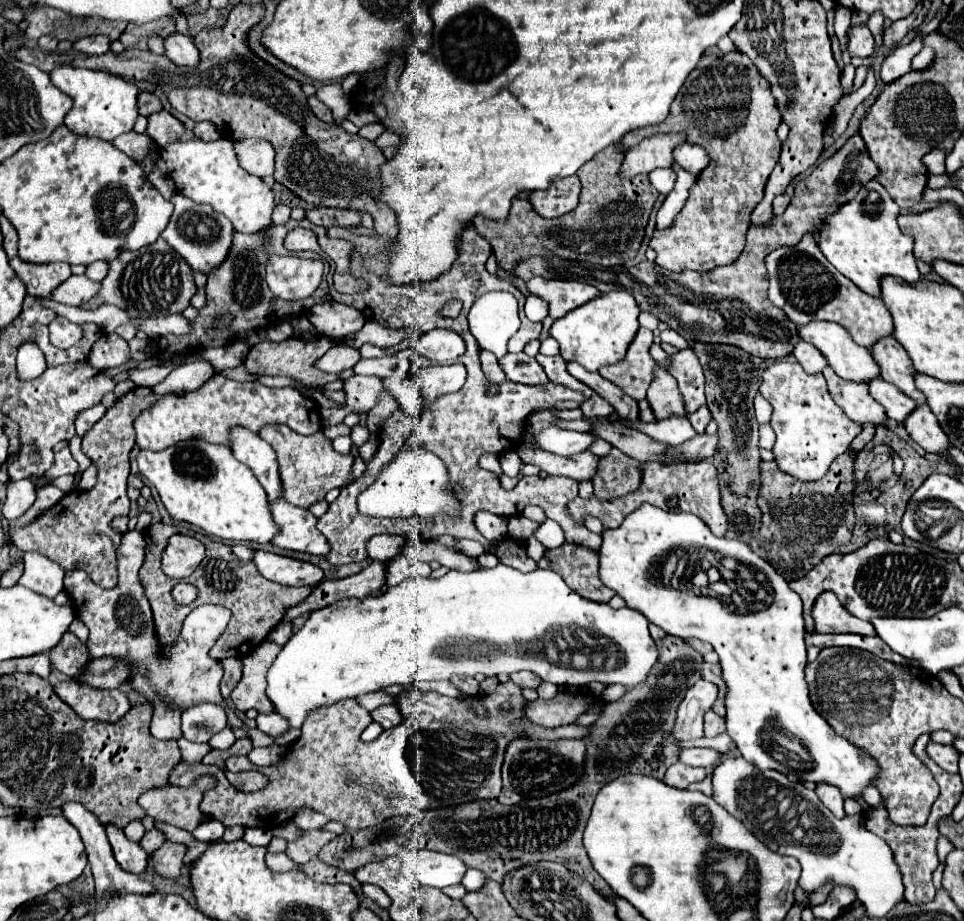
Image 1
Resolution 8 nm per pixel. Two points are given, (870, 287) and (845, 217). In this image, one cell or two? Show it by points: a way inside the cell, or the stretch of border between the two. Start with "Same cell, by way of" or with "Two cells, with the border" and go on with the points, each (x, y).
Same cell, by way of (861, 265), (860, 232)

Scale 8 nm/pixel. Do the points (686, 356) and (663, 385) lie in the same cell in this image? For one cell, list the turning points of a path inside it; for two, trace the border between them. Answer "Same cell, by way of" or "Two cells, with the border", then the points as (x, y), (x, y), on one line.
Two cells, with the border (669, 371), (670, 374), (677, 380), (678, 388), (683, 398), (686, 416)

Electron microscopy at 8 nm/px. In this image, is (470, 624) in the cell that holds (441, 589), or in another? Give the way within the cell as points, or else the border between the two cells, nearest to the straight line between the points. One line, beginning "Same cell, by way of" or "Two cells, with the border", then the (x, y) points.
Same cell, by way of (461, 596)

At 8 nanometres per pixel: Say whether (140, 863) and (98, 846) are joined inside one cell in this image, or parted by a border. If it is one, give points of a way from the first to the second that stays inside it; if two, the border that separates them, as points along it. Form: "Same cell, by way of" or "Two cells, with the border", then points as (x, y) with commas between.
Two cells, with the border (106, 828), (106, 834), (109, 843), (111, 844), (113, 855), (115, 856), (115, 861), (119, 863), (123, 871), (133, 873), (133, 875), (141, 876)

